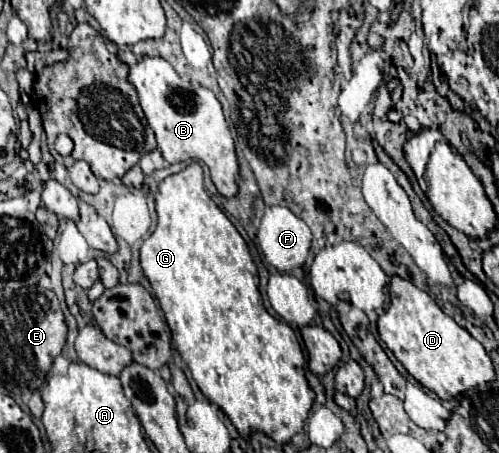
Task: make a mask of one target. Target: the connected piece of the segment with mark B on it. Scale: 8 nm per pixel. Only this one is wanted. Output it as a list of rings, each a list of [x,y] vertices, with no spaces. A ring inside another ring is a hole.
[[[144,57],[130,67],[130,83],[136,87],[140,105],[150,127],[156,133],[158,149],[168,163],[204,161],[210,167],[212,181],[220,195],[238,195],[238,157],[232,131],[224,119],[222,105],[216,95],[206,87],[192,87],[184,81],[174,67],[162,57]]]

